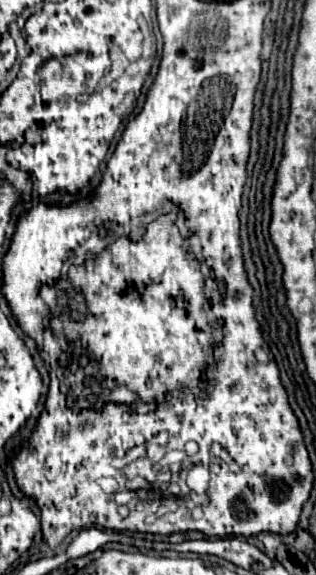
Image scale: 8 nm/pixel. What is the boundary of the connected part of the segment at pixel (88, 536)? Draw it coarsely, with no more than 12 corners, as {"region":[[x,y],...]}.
{"region":[[83,529],[67,548],[71,559],[119,541],[115,531]]}

